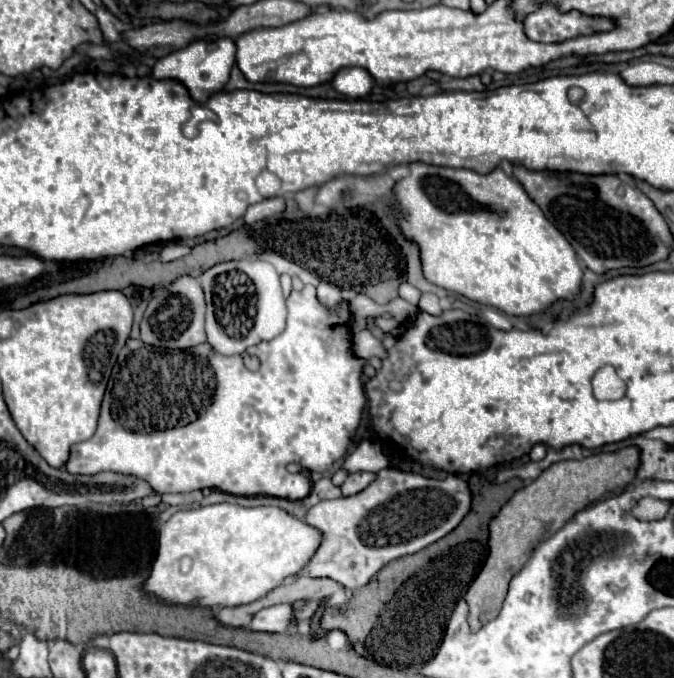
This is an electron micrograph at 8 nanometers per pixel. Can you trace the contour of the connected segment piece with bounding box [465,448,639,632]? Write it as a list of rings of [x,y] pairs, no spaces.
[[[623,448],[623,450],[613,452],[613,454],[595,454],[595,456],[589,456],[589,458],[583,458],[583,460],[565,460],[565,462],[553,464],[539,478],[535,478],[531,484],[527,484],[525,488],[515,492],[513,498],[491,520],[489,556],[487,556],[481,572],[477,574],[477,578],[471,582],[471,588],[465,594],[465,600],[467,600],[467,606],[469,606],[467,622],[471,624],[471,632],[477,632],[479,628],[483,628],[483,624],[487,624],[489,620],[493,620],[499,614],[499,608],[503,606],[503,600],[507,596],[511,576],[515,576],[515,572],[519,572],[519,568],[523,568],[523,564],[527,564],[531,552],[543,540],[547,540],[547,536],[553,536],[559,528],[563,528],[563,524],[567,524],[567,520],[571,520],[577,512],[585,510],[591,502],[603,498],[609,492],[615,492],[617,488],[625,488],[627,484],[631,484],[635,480],[637,466],[639,466],[637,448]]]

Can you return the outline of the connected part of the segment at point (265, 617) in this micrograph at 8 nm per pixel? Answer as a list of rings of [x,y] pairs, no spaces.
[[[277,604],[259,610],[253,616],[249,628],[255,632],[287,632],[291,616],[293,616],[293,608],[289,604]]]

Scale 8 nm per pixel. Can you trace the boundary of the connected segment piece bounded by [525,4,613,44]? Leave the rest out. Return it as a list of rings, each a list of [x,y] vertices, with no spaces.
[[[543,4],[539,10],[525,18],[525,34],[535,42],[563,42],[581,34],[593,34],[611,30],[613,22],[607,18],[589,18],[579,12],[561,14],[551,4]]]

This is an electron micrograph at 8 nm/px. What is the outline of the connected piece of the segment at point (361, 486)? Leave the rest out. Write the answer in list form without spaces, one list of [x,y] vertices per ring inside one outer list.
[[[355,472],[355,474],[349,474],[347,480],[345,480],[343,486],[341,486],[341,494],[343,494],[343,496],[359,494],[359,492],[365,490],[373,480],[375,480],[375,474],[373,474],[373,472]]]

